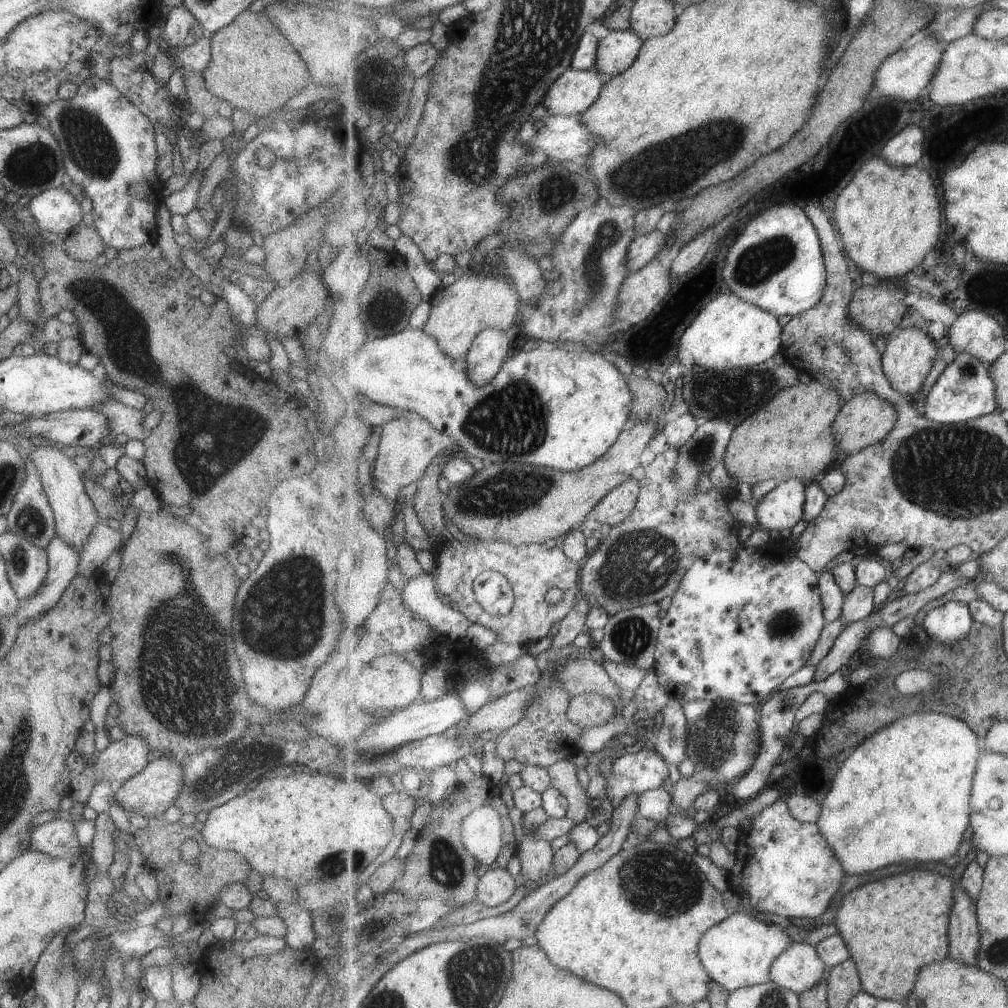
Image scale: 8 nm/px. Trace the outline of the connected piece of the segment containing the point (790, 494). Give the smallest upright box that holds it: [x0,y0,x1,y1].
[757,479,807,529]

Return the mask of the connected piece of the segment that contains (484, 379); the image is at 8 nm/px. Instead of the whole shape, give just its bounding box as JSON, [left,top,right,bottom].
[465,327,513,386]

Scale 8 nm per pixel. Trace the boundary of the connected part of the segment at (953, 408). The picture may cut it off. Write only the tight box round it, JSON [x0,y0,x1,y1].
[925,353,999,425]

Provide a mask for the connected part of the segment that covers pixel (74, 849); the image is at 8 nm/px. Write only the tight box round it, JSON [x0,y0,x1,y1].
[29,819,82,859]

